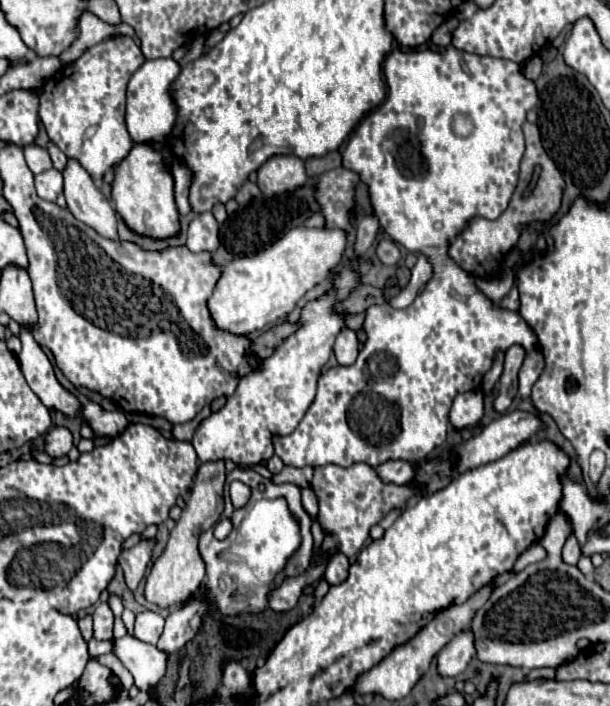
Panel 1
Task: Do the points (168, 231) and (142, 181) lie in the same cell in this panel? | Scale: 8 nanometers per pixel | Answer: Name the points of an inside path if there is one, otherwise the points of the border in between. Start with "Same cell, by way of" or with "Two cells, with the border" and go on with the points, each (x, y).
Same cell, by way of (143, 186)

